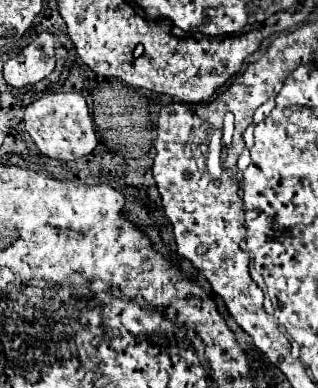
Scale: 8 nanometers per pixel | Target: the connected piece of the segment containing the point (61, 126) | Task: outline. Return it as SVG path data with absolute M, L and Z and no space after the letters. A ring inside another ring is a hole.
M45 93L25 109L25 131L47 157L73 161L89 155L97 145L93 115L81 93Z

